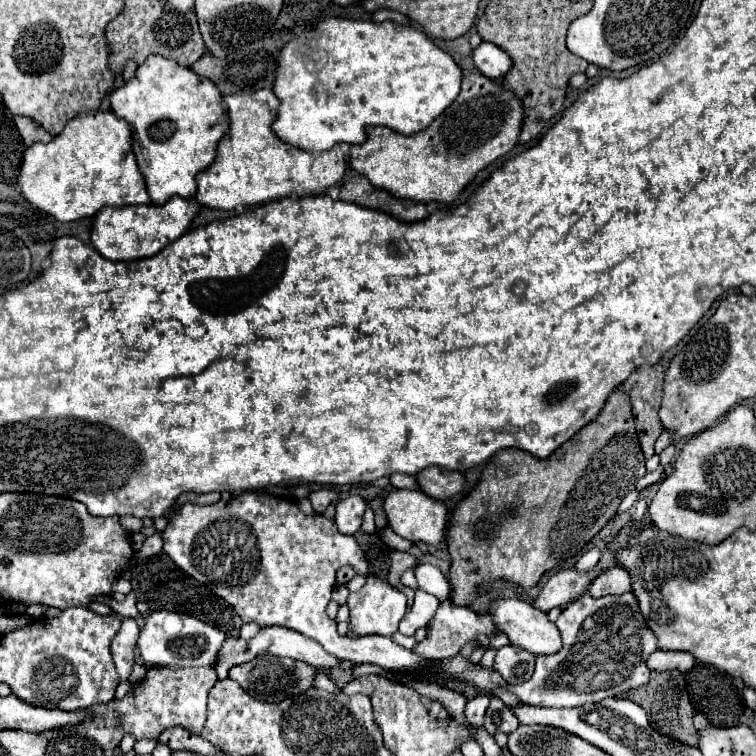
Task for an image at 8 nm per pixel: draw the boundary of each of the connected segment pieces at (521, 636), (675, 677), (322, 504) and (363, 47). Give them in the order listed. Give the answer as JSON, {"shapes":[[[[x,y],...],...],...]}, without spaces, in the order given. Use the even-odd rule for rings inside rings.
{"shapes":[[[[500,598],[500,600],[496,600],[496,602],[490,604],[490,616],[492,616],[494,628],[498,632],[504,632],[508,636],[510,644],[514,644],[518,648],[524,648],[524,650],[528,650],[532,654],[538,654],[538,652],[552,654],[552,652],[558,652],[560,646],[562,646],[558,628],[546,618],[544,612],[532,608],[532,604],[528,604],[524,600],[518,600],[518,598]]],[[[676,670],[652,672],[650,682],[646,686],[630,690],[628,694],[622,694],[622,698],[628,698],[628,700],[640,704],[646,710],[648,720],[656,732],[660,732],[664,736],[672,736],[672,740],[676,740],[676,742],[682,742],[688,746],[698,746],[698,730],[694,728],[694,722],[692,722],[694,708],[690,704],[690,698],[686,692],[686,682],[680,672],[676,672]]],[[[322,488],[322,490],[314,490],[310,494],[310,502],[312,502],[312,508],[316,514],[324,514],[324,510],[328,508],[328,504],[336,498],[338,494],[334,490],[328,490],[328,488]]],[[[326,18],[322,20],[314,30],[310,30],[304,36],[292,38],[288,44],[284,44],[284,48],[280,50],[278,56],[278,66],[276,66],[276,80],[274,80],[274,94],[280,100],[278,112],[276,112],[276,120],[272,122],[272,130],[274,134],[296,146],[302,148],[306,152],[324,152],[328,148],[332,148],[334,144],[362,144],[366,138],[366,128],[368,126],[388,126],[400,134],[416,134],[424,128],[428,128],[428,124],[444,110],[452,104],[452,100],[458,96],[460,92],[460,82],[462,82],[462,70],[460,66],[452,60],[452,56],[448,52],[444,52],[442,48],[438,48],[422,30],[416,30],[414,26],[404,26],[404,24],[392,24],[392,22],[364,22],[364,20],[348,20],[348,18]]]]}

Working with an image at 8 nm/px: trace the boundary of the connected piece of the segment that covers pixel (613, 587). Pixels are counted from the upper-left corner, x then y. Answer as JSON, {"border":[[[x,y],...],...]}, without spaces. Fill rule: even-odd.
{"border":[[[608,566],[592,580],[588,592],[594,598],[600,598],[610,594],[624,594],[624,592],[630,592],[630,588],[632,586],[630,586],[628,572],[624,572],[624,568],[620,566]]]}

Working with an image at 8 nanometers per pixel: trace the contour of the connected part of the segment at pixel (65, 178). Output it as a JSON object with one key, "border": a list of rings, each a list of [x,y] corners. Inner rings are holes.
{"border":[[[112,110],[80,112],[70,120],[64,130],[54,136],[48,144],[36,142],[26,148],[20,172],[16,176],[14,188],[36,208],[54,216],[60,222],[74,222],[80,218],[94,218],[104,206],[126,206],[126,204],[146,204],[150,202],[144,178],[140,176],[134,152],[132,152],[130,124]]]}

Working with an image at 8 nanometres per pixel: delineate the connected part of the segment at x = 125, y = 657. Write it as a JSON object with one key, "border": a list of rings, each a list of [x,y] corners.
{"border":[[[124,618],[120,630],[116,632],[112,640],[112,658],[116,664],[116,670],[122,680],[128,678],[130,668],[134,664],[134,650],[136,650],[136,636],[140,634],[140,628],[134,618]]]}

